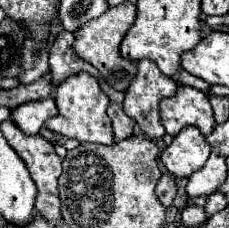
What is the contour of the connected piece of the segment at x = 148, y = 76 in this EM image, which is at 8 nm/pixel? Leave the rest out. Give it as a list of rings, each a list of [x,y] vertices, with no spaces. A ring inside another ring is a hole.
[[[151,59],[137,63],[137,77],[125,93],[125,113],[135,119],[147,139],[157,141],[165,135],[165,127],[159,119],[159,103],[165,97],[175,95],[179,83],[173,77],[165,77]]]

